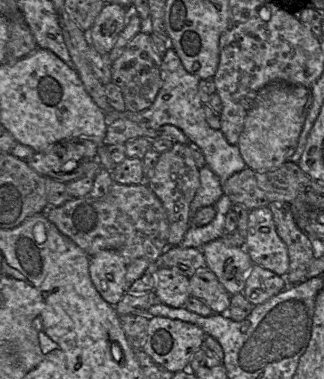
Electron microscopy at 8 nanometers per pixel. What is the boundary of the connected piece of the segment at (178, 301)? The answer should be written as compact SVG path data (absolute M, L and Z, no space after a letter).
M159 267L154 289L158 301L173 308L183 307L189 293L189 277L174 268Z

